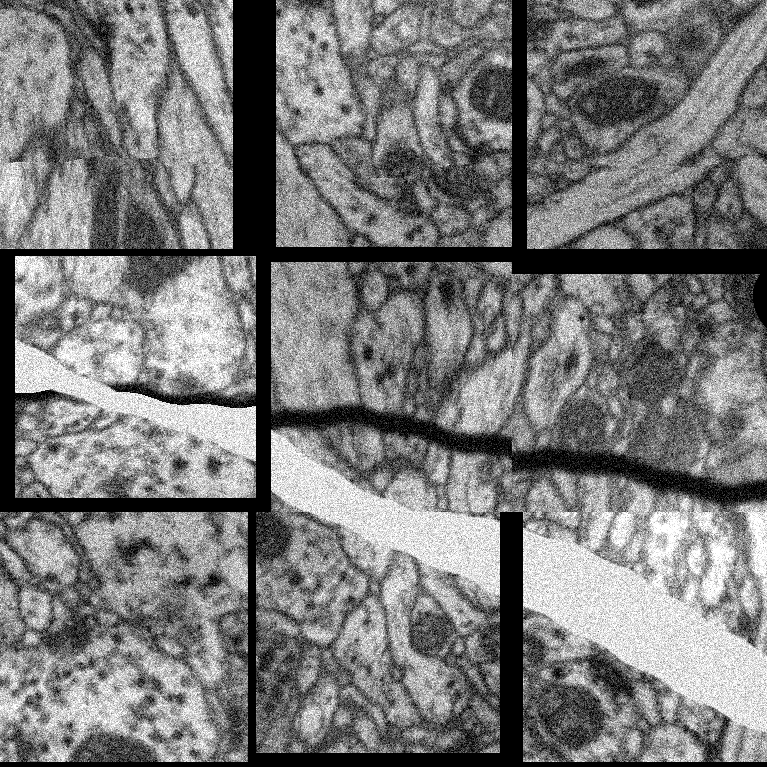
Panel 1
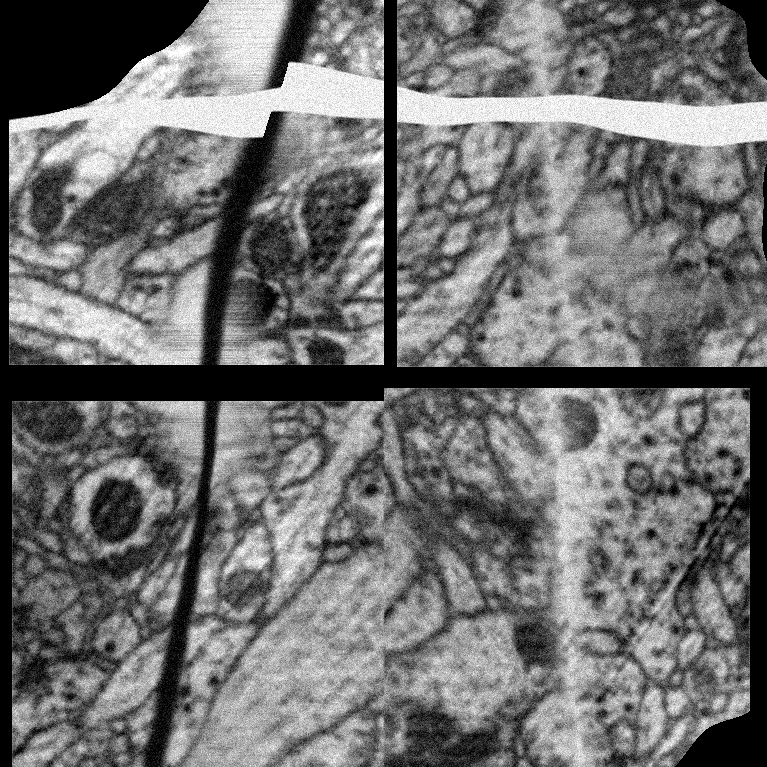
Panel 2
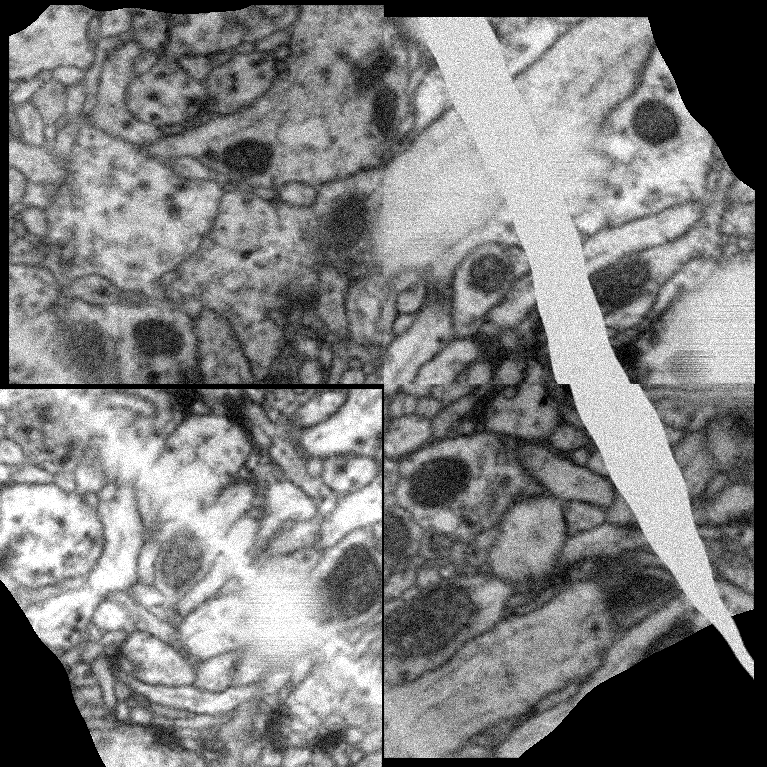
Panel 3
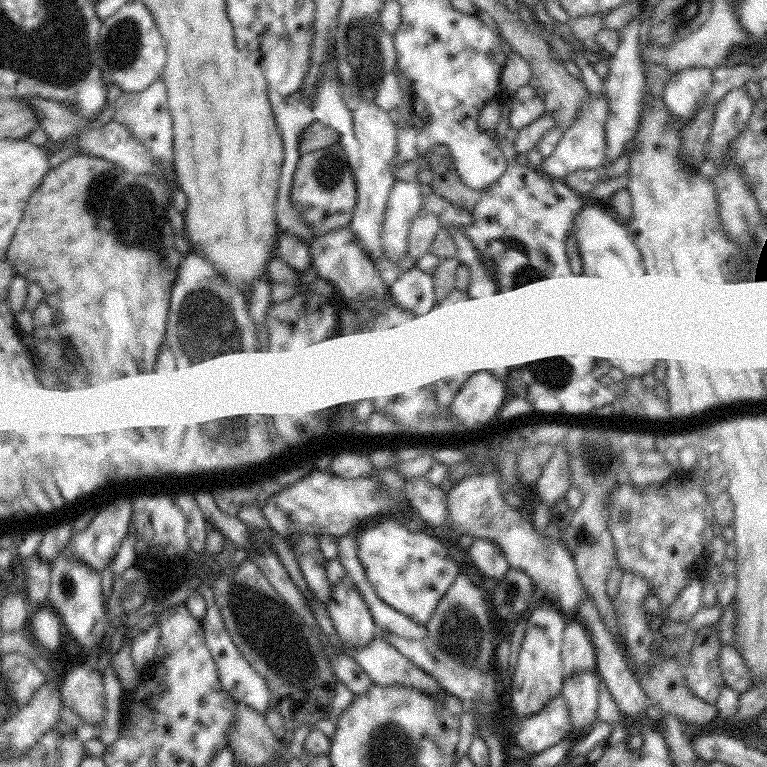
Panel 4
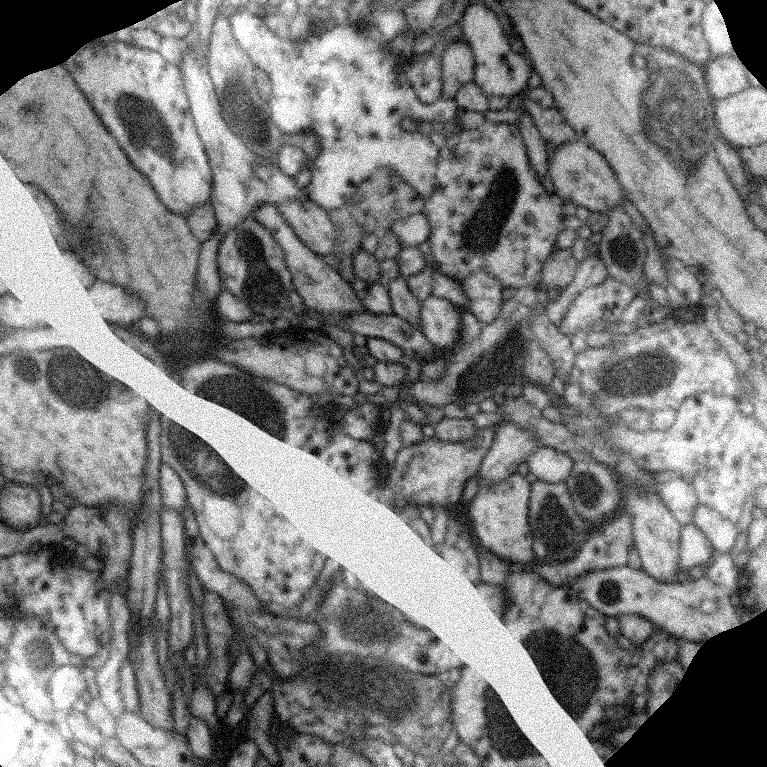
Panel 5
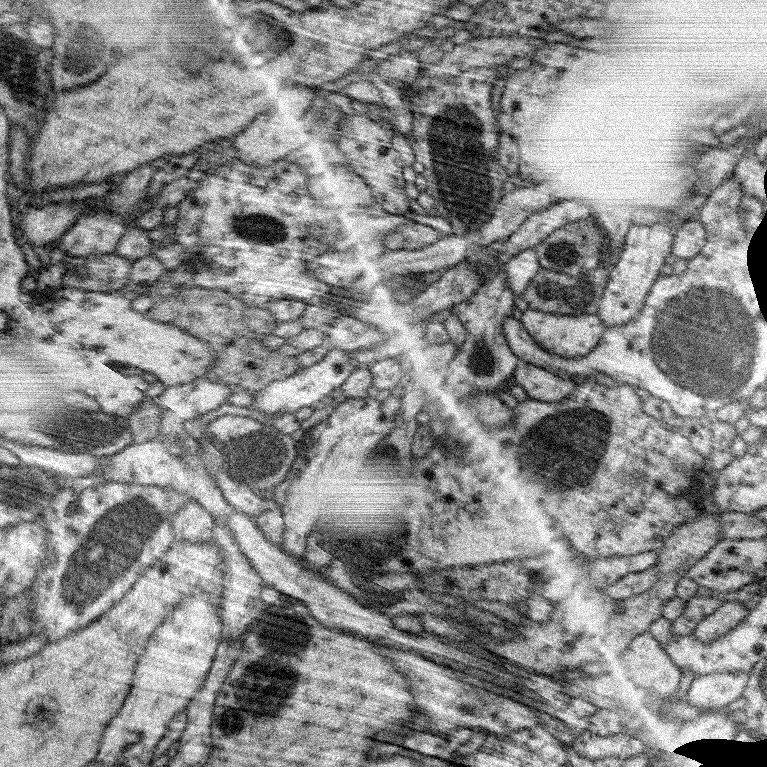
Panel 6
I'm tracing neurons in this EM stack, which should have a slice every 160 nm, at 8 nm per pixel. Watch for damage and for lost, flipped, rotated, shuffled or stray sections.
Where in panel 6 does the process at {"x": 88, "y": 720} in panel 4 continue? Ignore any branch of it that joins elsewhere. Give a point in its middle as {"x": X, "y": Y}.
{"x": 711, "y": 628}

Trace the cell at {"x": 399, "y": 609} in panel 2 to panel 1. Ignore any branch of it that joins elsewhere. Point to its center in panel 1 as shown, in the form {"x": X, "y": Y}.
{"x": 191, "y": 227}

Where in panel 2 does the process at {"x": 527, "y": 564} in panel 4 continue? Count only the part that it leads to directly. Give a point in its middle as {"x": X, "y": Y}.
{"x": 403, "y": 282}

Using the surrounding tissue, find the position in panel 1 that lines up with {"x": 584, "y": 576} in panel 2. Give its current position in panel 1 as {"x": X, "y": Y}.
{"x": 154, "y": 446}

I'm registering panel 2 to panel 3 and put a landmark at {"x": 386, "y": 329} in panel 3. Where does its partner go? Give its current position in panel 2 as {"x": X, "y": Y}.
{"x": 355, "y": 508}

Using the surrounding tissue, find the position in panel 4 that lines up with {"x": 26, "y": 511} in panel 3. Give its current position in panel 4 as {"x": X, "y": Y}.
{"x": 366, "y": 766}

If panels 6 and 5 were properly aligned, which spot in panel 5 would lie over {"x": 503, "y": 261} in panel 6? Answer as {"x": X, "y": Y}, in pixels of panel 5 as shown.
{"x": 552, "y": 443}

